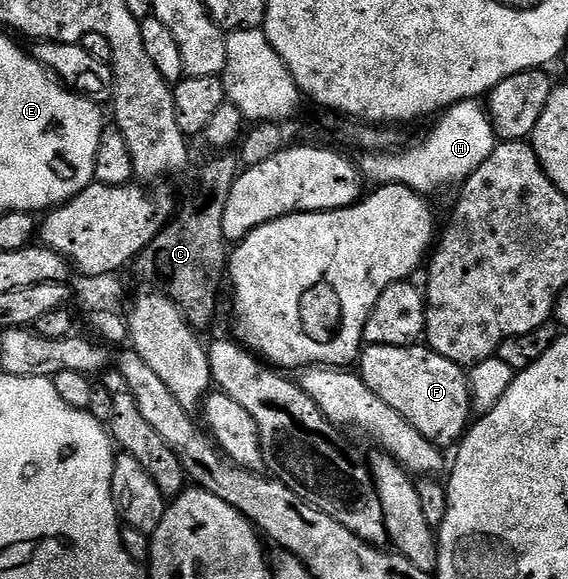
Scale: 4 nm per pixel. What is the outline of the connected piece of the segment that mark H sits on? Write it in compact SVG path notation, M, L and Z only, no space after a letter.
M465 99L453 104L436 120L438 123L434 125L433 132L418 147L406 146L392 153L362 154L361 163L359 161L360 178L366 184L373 183L369 185L398 183L426 197L433 197L436 191L452 183L464 183L471 173L475 173L475 169L479 169L479 165L483 165L483 161L487 161L487 157L491 157L499 142L486 108L479 104L477 99Z

